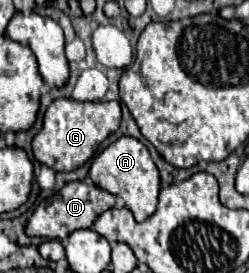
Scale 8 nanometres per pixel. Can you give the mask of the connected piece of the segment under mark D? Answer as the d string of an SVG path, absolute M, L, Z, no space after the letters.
M68 182L58 194L54 194L52 198L44 200L32 214L32 218L26 224L26 234L28 236L42 236L42 238L52 238L52 240L64 240L68 238L74 230L80 228L90 228L94 224L94 220L114 208L116 196L98 188L98 186L90 186L84 182Z

